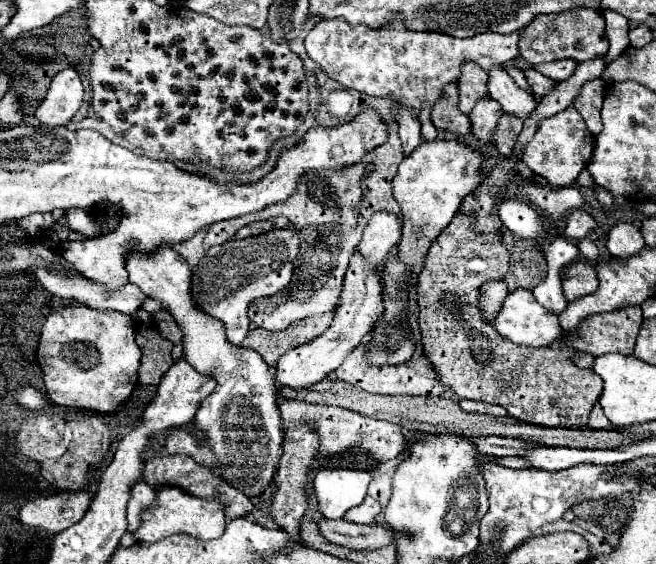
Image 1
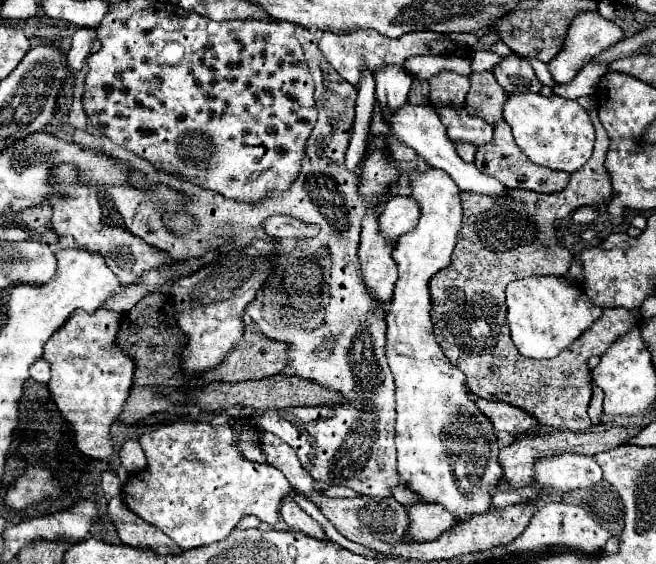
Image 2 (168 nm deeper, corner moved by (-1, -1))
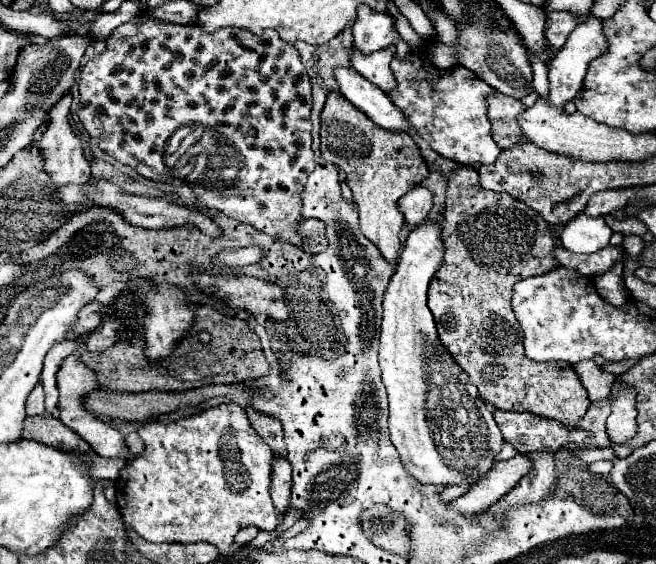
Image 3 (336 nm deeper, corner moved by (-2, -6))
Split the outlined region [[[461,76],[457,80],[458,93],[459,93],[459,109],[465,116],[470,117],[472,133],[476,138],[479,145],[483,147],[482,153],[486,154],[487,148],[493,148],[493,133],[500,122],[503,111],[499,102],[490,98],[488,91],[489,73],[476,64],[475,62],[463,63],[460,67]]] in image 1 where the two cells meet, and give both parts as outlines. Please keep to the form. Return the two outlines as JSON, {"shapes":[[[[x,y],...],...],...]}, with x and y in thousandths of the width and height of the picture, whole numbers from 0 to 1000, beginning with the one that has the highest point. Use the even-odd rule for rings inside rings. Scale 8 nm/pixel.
{"shapes":[[[[724,110],[706,112],[701,119],[703,135],[697,142],[700,165],[700,193],[716,207],[724,183],[747,172],[744,161],[745,129]]],[[[742,172],[724,183],[716,204],[720,236],[730,257],[736,261],[735,271],[741,273],[742,262],[752,262],[752,236],[762,216],[764,186],[752,174]]]]}

